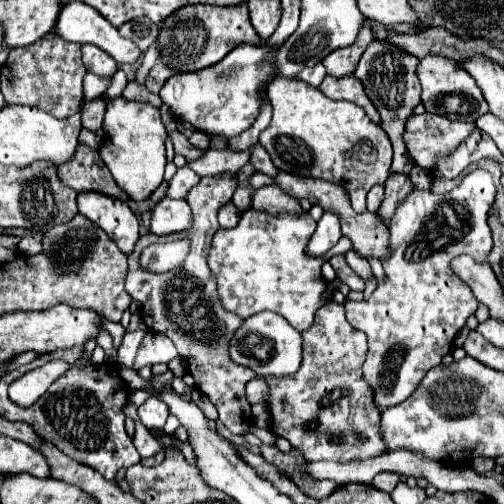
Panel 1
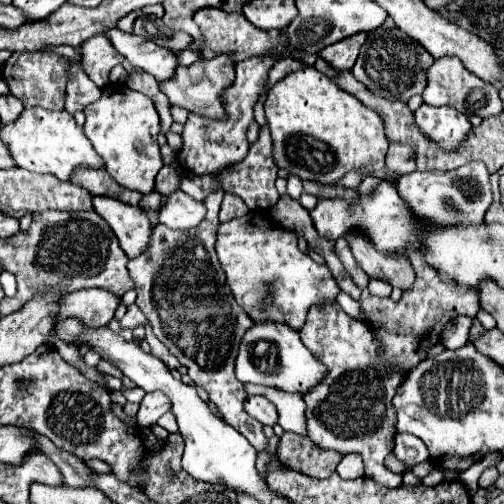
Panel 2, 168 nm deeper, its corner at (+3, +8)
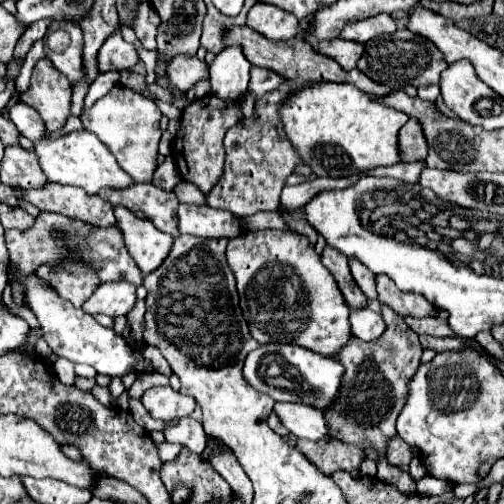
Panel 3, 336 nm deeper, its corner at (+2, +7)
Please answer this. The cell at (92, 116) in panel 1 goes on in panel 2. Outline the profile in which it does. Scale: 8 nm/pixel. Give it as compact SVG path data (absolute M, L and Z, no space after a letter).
M68 62L68 86L66 86L66 112L74 114L96 102L102 90L86 76L80 62Z

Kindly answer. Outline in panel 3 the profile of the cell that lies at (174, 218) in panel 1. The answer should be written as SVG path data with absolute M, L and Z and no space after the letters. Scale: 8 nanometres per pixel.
M181 203L177 211L177 229L179 233L199 235L199 237L237 237L241 231L241 223L235 215L213 209L209 205L187 205Z

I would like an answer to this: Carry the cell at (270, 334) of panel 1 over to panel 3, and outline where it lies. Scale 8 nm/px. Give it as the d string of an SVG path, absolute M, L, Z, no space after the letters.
M265 343L251 351L245 359L243 377L261 393L271 395L275 401L305 403L317 409L327 409L339 391L343 365L331 357L323 357L293 343Z

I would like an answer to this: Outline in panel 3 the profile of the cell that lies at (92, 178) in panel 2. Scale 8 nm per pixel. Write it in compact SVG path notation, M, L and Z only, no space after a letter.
M151 183L129 185L125 189L101 189L99 197L111 205L123 205L131 211L143 211L149 221L163 233L177 237L177 197L173 191L163 191Z

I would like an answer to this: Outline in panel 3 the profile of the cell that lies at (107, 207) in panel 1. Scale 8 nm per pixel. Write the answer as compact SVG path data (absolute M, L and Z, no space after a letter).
M117 205L113 211L127 251L135 259L137 267L143 271L143 275L155 271L163 263L163 257L167 257L173 237L159 231L149 219L139 219L127 207Z

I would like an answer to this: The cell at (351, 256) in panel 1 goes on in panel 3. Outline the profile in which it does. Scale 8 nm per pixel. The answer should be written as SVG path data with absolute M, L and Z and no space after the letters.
M383 303L380 305L383 316L389 316L387 331L379 339L369 343L361 341L359 337L349 337L349 341L337 351L335 361L339 361L345 367L345 373L341 379L337 399L325 409L323 415L333 439L339 439L341 443L347 445L357 445L361 449L365 449L365 445L371 445L371 449L377 453L375 463L379 481L387 481L397 489L401 489L403 493L417 493L413 477L397 467L391 467L385 455L387 443L397 435L395 421L407 401L407 383L421 365L423 347L419 343L417 333L411 331L411 327L403 321L403 317L399 317L387 305Z

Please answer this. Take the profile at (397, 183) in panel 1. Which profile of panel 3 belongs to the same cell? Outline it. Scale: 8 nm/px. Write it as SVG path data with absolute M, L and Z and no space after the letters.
M409 119L399 131L399 153L403 163L425 161L427 157L427 141L415 119Z

